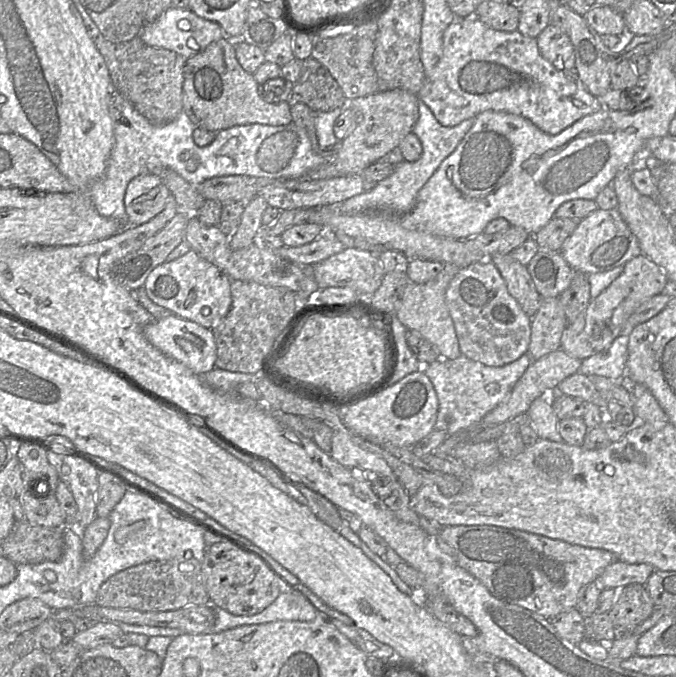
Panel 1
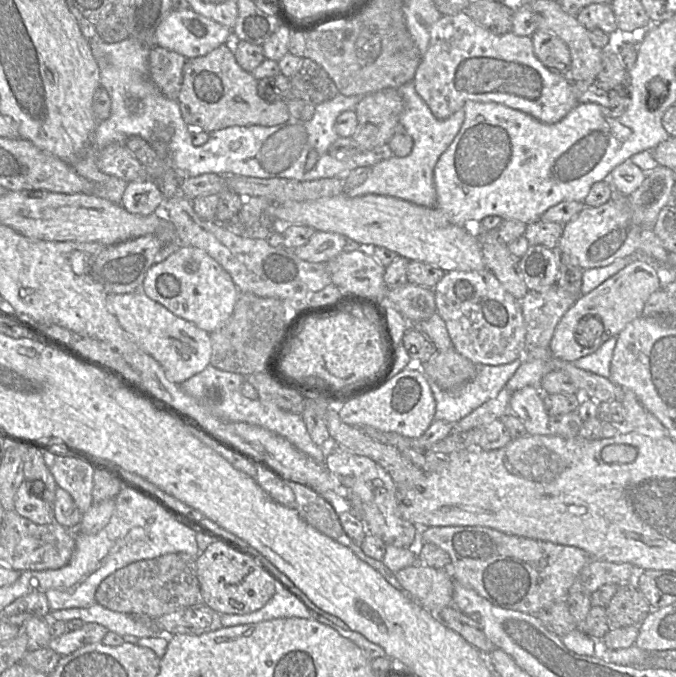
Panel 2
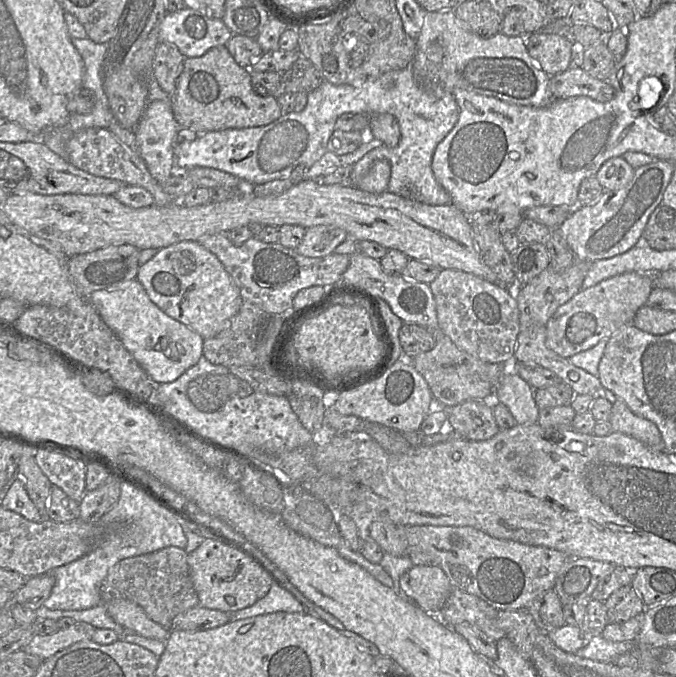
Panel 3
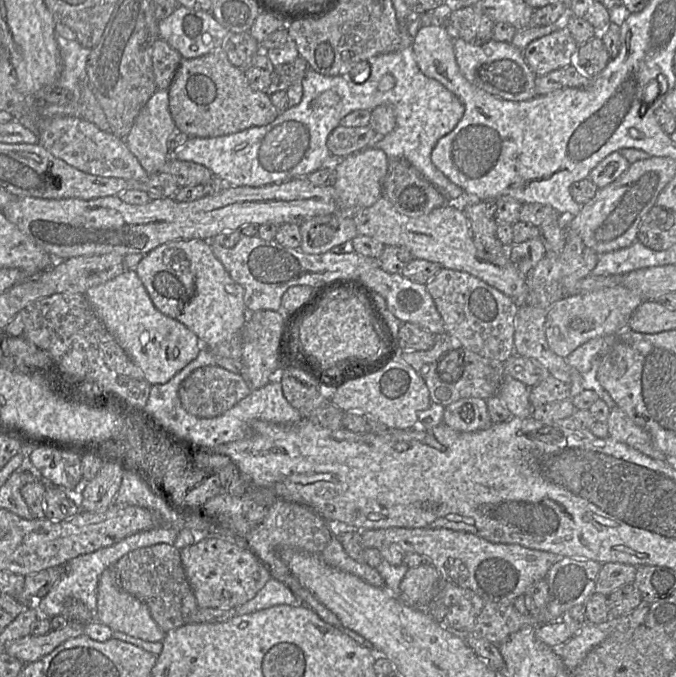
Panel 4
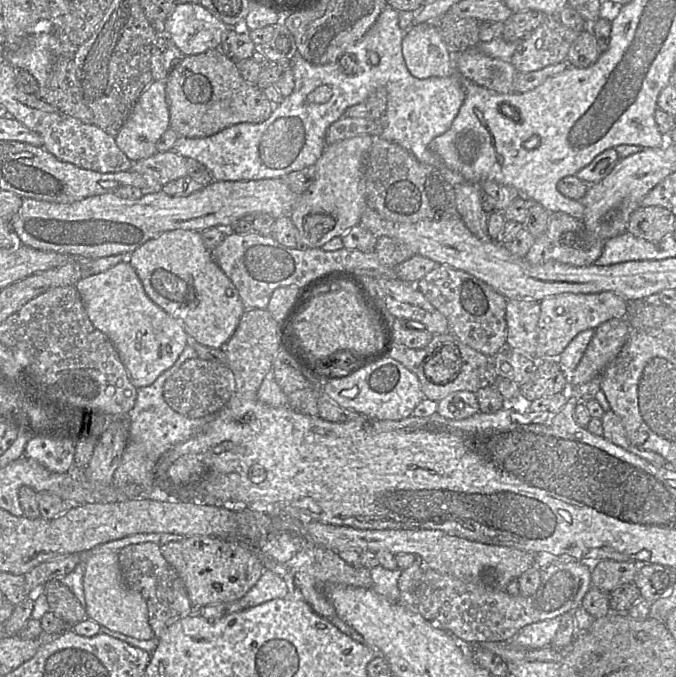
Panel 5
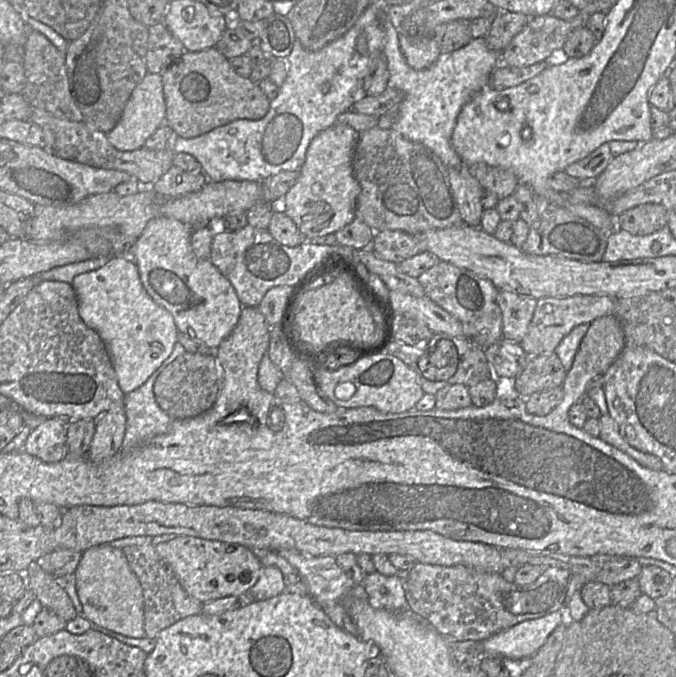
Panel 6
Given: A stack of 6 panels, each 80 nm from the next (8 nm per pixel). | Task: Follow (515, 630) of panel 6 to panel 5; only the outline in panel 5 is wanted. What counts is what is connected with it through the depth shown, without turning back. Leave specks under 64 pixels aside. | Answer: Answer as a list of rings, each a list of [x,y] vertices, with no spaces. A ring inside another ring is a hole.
[[[561,616],[529,624],[523,627],[510,641],[516,647],[540,649],[550,646],[559,628]]]

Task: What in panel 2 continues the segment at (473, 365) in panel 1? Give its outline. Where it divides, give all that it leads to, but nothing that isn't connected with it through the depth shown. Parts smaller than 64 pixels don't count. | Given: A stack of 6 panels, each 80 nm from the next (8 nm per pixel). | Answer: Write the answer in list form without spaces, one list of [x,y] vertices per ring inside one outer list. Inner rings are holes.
[[[523,356],[509,364],[497,366],[477,364],[474,379],[452,391],[443,390],[435,381],[429,380],[432,394],[436,401],[435,419],[443,420],[450,424],[456,424],[484,403],[495,399],[506,386],[507,382],[513,377],[515,372],[520,368],[524,360],[526,359]]]

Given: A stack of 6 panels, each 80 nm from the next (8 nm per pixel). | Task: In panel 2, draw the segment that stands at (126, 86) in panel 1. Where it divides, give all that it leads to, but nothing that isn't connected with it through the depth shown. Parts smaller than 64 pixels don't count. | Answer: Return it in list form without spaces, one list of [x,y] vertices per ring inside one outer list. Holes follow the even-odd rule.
[[[160,46],[151,47],[149,76],[152,82],[169,99],[177,101],[187,58]]]

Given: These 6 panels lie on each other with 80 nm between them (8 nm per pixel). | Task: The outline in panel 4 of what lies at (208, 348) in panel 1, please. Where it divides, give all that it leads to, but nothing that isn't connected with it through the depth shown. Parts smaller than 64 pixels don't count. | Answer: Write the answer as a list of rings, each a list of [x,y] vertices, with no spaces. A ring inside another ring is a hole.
[[[126,269],[121,275],[89,288],[85,292],[85,297],[103,326],[116,339],[131,360],[143,371],[151,385],[168,382],[193,361],[202,349],[202,341],[193,331],[155,307],[135,270]]]

